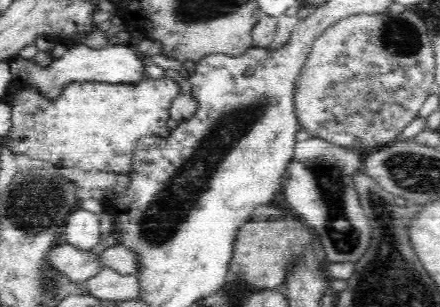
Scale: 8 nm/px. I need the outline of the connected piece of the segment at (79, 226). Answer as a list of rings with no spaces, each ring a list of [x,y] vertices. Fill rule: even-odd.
[[[78,207],[68,215],[61,231],[64,232],[66,244],[78,249],[92,249],[102,239],[100,225],[102,225],[100,215]]]

